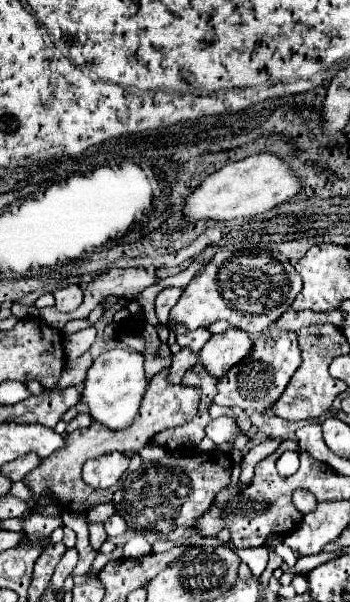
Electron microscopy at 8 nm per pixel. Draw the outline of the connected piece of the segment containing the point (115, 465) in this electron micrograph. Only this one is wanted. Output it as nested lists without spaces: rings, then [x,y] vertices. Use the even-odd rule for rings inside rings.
[[[109,453],[83,465],[83,481],[93,489],[109,489],[128,469],[130,459],[123,453]]]

